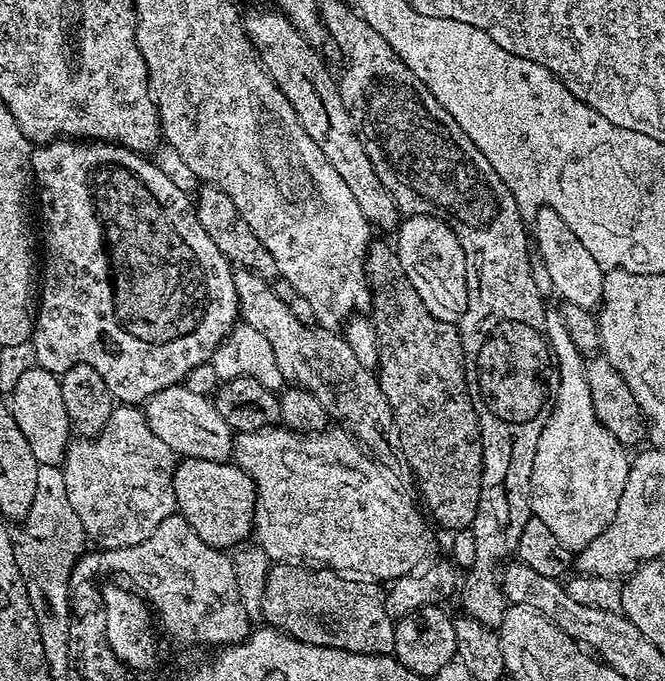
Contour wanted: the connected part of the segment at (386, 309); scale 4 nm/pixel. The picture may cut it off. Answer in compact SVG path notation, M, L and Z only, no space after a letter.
M376 238L369 243L364 269L368 272L368 287L372 290L370 316L376 325L380 343L380 389L382 394L386 394L386 402L390 402L392 407L400 445L408 466L412 469L414 484L420 487L420 496L425 504L423 507L426 512L428 507L427 515L433 521L436 519L444 528L471 529L478 514L484 447L480 441L478 414L472 405L459 327L434 318L434 314L426 310L418 290L414 290L410 278L406 278L406 270L402 270L402 262L396 257L395 247L389 241L387 244Z

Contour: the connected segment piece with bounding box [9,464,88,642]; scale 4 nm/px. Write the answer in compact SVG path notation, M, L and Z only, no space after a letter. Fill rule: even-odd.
M39 464L36 494L30 510L23 519L24 528L9 533L15 565L22 574L27 596L35 610L39 634L46 642L65 641L68 632L69 580L73 567L88 544L85 527L79 521L69 499L66 498L64 473L60 466Z

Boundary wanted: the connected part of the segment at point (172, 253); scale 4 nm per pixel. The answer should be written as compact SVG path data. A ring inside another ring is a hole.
M61 138L32 149L32 175L38 189L38 198L40 194L38 216L40 214L44 219L42 291L38 296L36 325L30 339L37 352L36 363L55 374L62 374L75 364L94 366L94 370L102 374L113 397L120 404L133 406L143 405L162 390L177 387L190 374L190 370L194 370L194 366L209 363L216 347L227 340L236 327L240 314L238 294L234 290L232 277L233 265L220 253L218 246L210 242L210 234L202 230L202 222L198 222L196 217L193 197L187 196L158 165L151 164L148 160L151 159L147 155L121 148L107 140L81 142L76 138Z

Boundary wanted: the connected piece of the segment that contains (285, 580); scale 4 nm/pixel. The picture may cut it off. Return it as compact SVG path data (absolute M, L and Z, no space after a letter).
M273 563L262 602L263 623L298 642L314 646L363 656L393 655L397 621L385 604L385 597L372 596L367 586L367 583L345 578L331 568Z

